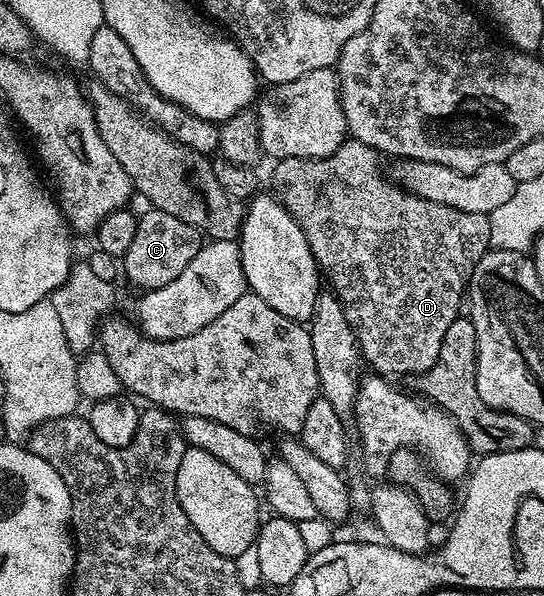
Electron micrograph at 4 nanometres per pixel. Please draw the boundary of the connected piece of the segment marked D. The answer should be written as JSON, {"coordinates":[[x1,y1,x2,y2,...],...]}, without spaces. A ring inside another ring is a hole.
{"coordinates":[[345,141,331,156,326,158,283,158,276,163,273,170,272,193,287,208,289,215,297,221,299,228,303,228,303,236,307,236,307,244,317,261,318,271,323,275,328,289,336,294,343,312,347,316,347,324,351,324,353,334,357,338,357,348,360,357,366,363,373,365,372,369,382,376,394,376,393,374,409,374,416,376,425,374,435,360,439,360,439,348,443,344,443,336,447,336,447,328,459,317,463,310,463,299,467,294,469,277,484,256,485,251,490,249,491,224,488,214,479,212,463,212,459,208,451,208,447,204,439,204,435,200,421,198,418,194,408,194,401,189,396,182,390,180,381,171,382,155,371,149,367,144]]}

